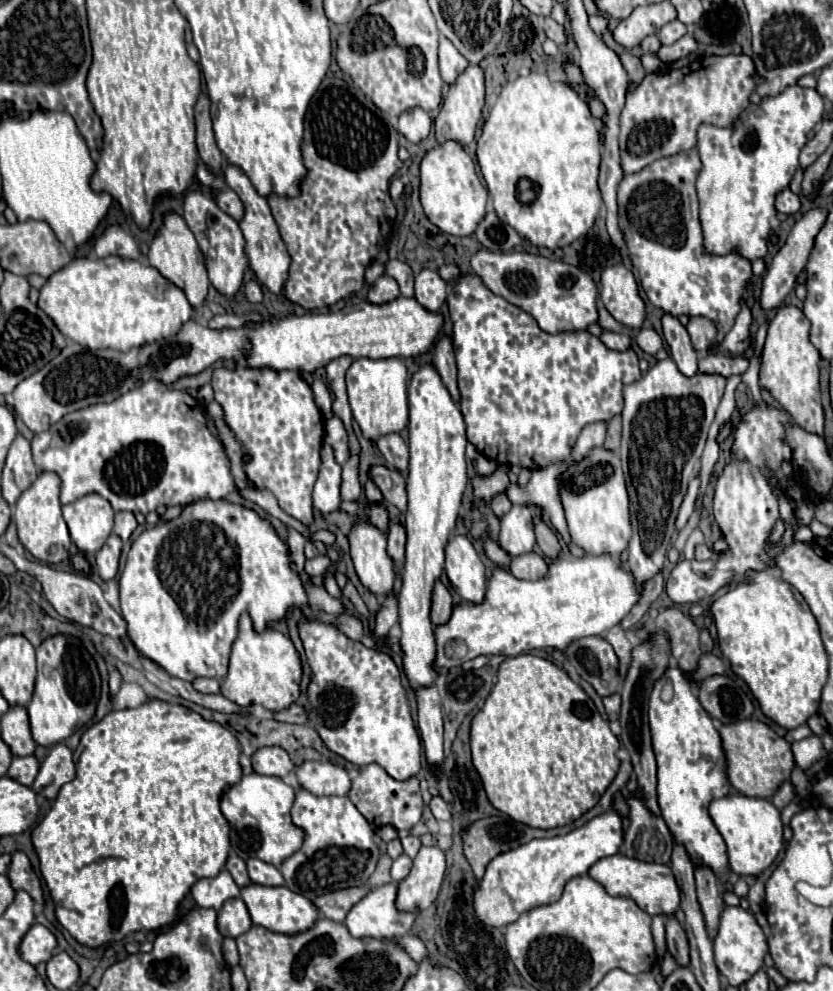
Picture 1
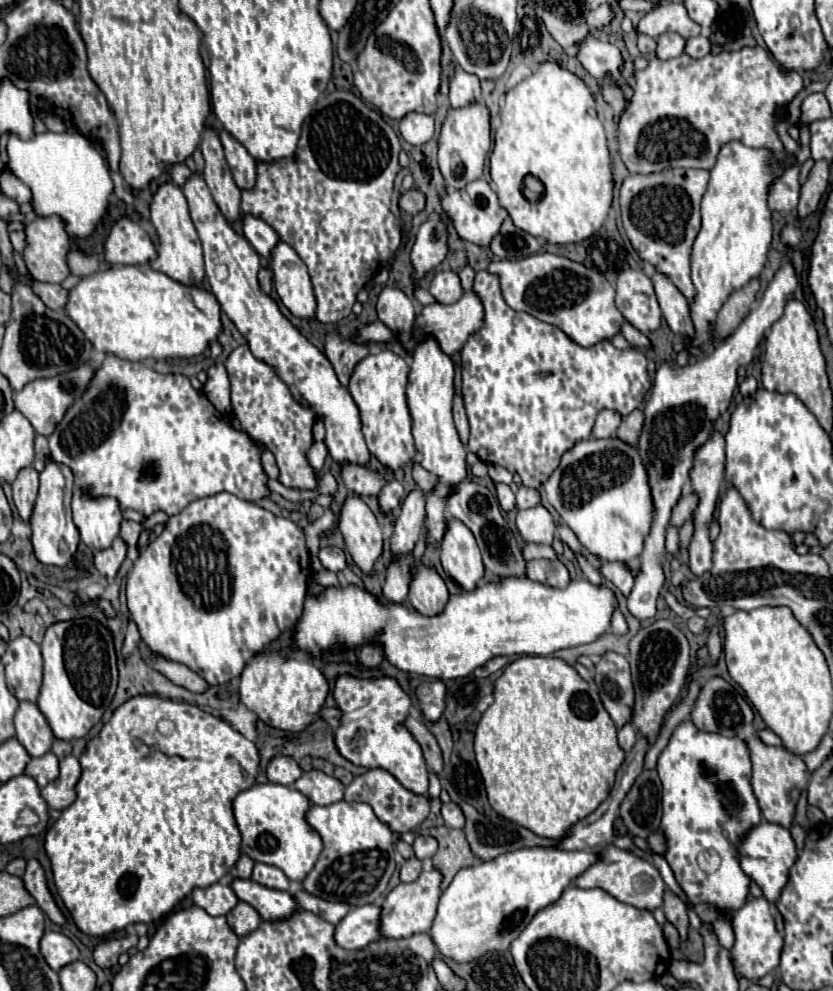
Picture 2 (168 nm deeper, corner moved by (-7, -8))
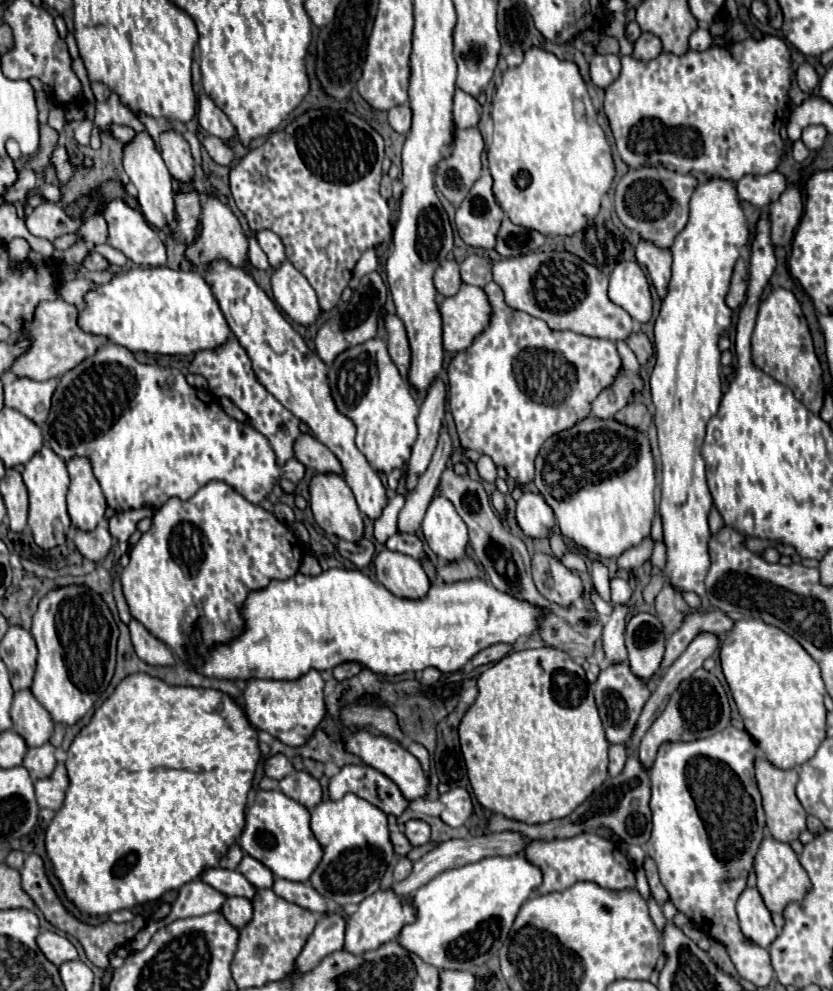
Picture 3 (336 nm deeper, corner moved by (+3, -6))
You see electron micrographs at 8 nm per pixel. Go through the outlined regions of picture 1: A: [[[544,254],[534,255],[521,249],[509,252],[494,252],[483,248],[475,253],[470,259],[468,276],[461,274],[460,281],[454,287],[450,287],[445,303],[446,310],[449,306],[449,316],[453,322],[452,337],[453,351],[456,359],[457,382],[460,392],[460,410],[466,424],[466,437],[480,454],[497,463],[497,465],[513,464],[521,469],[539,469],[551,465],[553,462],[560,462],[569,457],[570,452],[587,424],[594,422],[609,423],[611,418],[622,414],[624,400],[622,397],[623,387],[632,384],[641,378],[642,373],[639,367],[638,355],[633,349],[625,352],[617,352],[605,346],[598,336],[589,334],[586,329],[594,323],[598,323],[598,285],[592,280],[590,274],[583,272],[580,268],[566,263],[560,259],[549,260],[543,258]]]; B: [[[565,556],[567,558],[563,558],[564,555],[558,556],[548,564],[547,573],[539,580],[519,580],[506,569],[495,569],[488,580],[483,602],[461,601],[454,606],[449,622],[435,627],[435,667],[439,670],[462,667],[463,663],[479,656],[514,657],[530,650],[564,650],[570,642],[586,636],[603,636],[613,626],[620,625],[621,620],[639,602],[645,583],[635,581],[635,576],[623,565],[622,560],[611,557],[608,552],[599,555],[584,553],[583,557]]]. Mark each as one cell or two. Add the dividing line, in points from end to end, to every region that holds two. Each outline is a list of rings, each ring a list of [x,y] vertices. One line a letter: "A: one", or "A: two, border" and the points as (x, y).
A: two, border (469, 272), (475, 274), (494, 293), (526, 311), (544, 331), (556, 333), (585, 330)
B: one

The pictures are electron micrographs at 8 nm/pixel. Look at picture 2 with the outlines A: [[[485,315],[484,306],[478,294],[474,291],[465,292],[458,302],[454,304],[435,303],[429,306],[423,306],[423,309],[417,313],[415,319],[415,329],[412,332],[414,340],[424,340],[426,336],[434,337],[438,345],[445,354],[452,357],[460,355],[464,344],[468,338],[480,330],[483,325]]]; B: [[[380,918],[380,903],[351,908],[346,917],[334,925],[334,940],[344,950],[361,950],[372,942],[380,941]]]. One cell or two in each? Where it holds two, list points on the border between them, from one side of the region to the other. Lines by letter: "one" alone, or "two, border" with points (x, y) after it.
A: one
B: one

